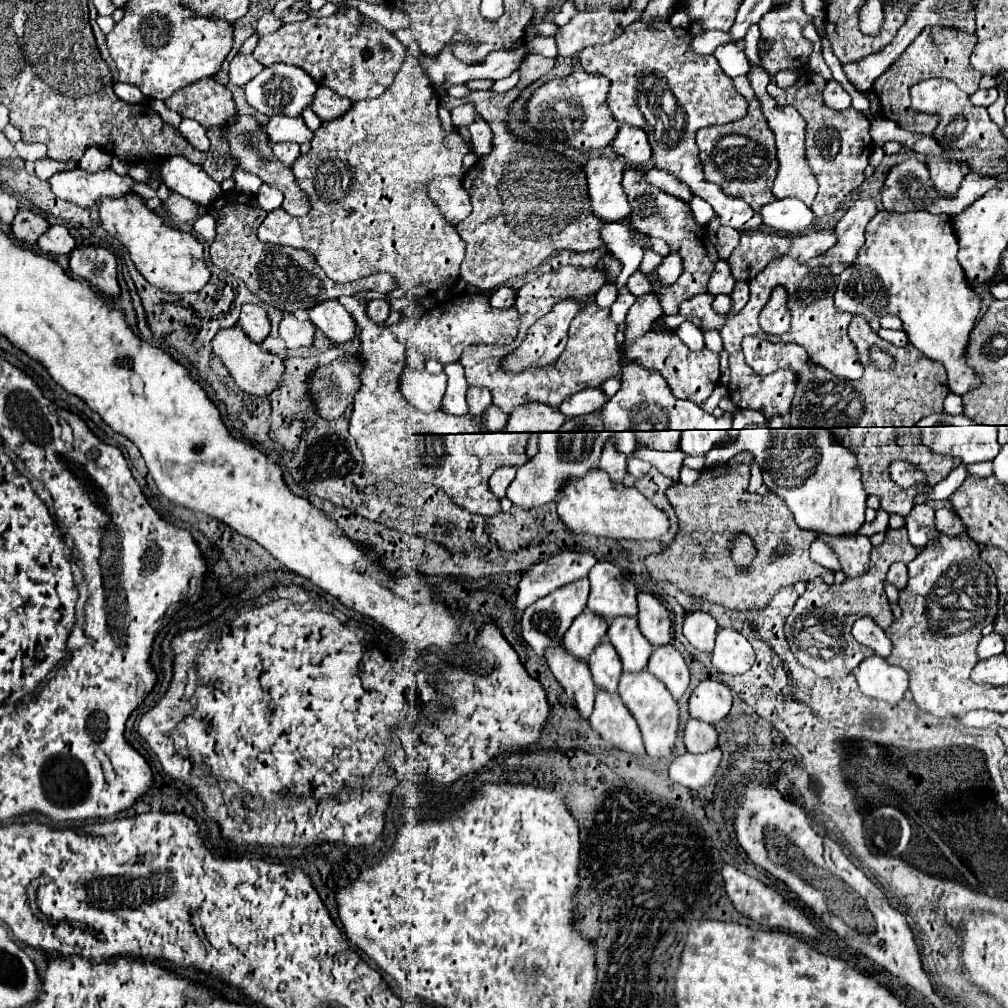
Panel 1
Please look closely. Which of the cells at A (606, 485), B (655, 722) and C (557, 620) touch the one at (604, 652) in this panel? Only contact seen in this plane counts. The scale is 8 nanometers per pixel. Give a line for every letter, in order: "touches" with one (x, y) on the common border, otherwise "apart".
A: apart
B: touches (618, 682)
C: apart

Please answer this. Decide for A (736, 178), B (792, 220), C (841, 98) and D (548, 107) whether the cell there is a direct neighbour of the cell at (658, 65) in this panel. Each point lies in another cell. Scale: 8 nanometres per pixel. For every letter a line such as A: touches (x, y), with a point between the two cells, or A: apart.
A: touches (700, 160)
B: touches (762, 219)
C: apart
D: touches (606, 94)

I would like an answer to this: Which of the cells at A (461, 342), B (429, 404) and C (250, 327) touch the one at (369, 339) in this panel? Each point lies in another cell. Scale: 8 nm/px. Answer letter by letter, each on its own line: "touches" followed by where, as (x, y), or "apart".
A: touches (410, 332)
B: touches (408, 401)
C: apart

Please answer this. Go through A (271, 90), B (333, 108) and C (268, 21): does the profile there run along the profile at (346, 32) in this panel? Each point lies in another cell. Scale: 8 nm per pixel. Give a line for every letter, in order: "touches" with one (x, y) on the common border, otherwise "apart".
A: touches (295, 65)
B: touches (336, 92)
C: touches (272, 32)

